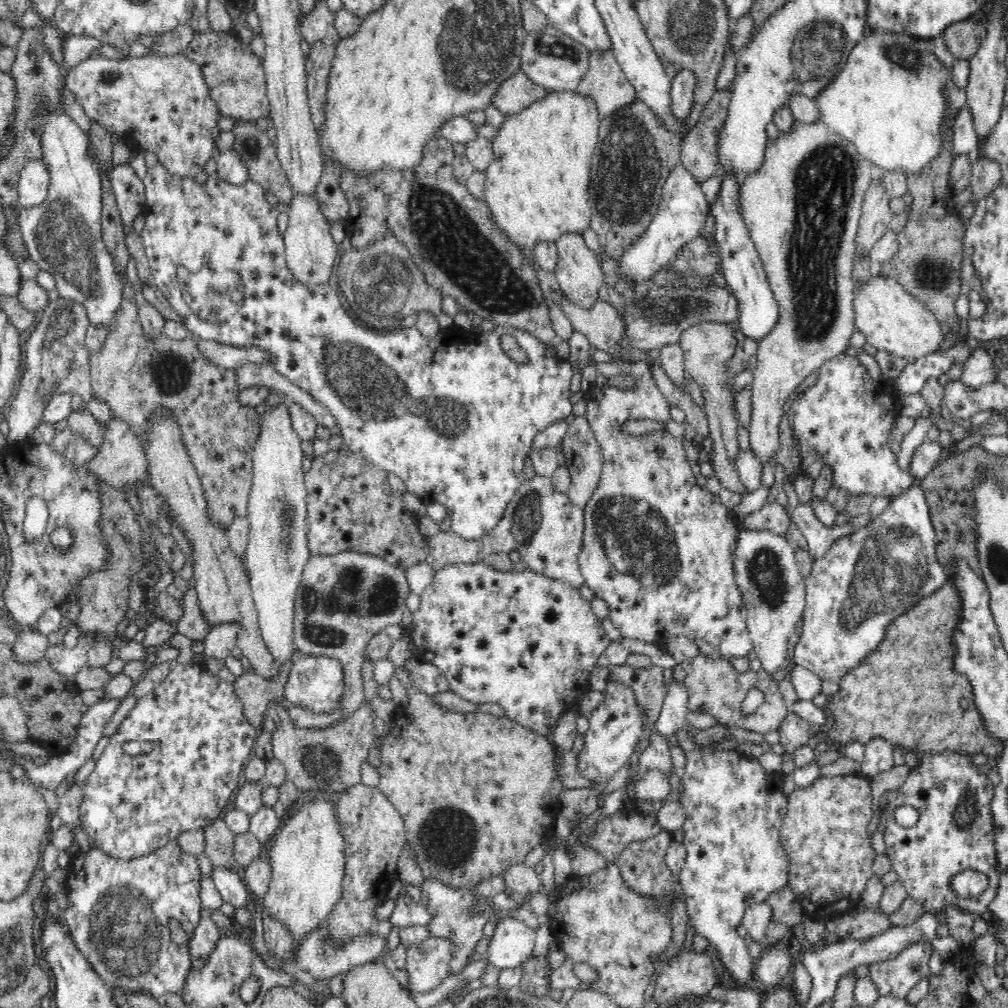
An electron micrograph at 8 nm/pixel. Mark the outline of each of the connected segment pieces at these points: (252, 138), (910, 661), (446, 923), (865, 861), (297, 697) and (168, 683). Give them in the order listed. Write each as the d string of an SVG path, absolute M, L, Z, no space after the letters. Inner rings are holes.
M241 121L235 124L232 132L235 136L232 149L234 149L246 163L248 167L248 178L261 184L266 192L268 191L275 194L279 202L290 203L292 196L294 196L294 193L292 193L292 185L288 183L286 173L282 171L280 159L277 157L277 152L272 141L268 137L268 133L256 129L254 123L243 123Z
M947 579L947 581L941 585L938 590L934 591L934 594L923 598L921 601L918 601L913 608L908 609L904 613L897 616L892 621L892 624L888 626L888 630L886 630L886 636L884 636L884 640L880 642L880 646L872 652L872 654L868 654L868 658L864 660L864 662L860 662L858 666L854 666L854 668L850 668L848 670L848 674L846 676L842 676L839 684L839 691L832 695L828 701L826 701L825 710L826 714L829 716L829 725L826 729L822 730L821 741L832 740L832 742L839 743L853 743L857 742L860 748L874 737L884 738L884 740L890 742L891 745L898 745L904 749L904 752L916 751L918 754L924 752L938 754L944 751L954 751L960 753L961 755L974 755L974 754L985 754L986 757L989 758L990 761L994 762L996 758L1000 757L1002 754L1002 746L1003 742L994 739L992 735L990 735L990 731L984 727L984 721L982 721L982 715L978 713L978 707L976 707L976 703L974 703L974 693L972 692L972 685L970 685L970 681L966 678L966 675L962 673L958 673L956 669L954 669L954 628L958 626L958 622L960 622L960 614L962 614L962 603L960 603L960 593L958 593L958 589L956 589L956 585L952 583L952 579Z
M424 878L420 887L422 892L420 904L432 915L432 919L428 924L430 935L437 936L437 938L449 938L453 942L453 946L455 946L453 957L449 964L449 974L462 972L469 964L468 960L470 960L470 956L474 952L474 946L483 937L488 936L489 927L494 922L494 915L471 912L471 908L477 904L479 898L467 887L454 888L435 880L435 878L428 878L428 880Z
M866 776L819 777L813 784L795 788L787 798L787 814L780 830L781 844L788 857L789 887L797 895L808 918L826 920L837 914L852 912L860 905L872 873L872 862L877 853L872 848L868 826L873 816L871 790L866 790Z
M300 655L292 662L289 676L282 688L283 700L304 710L328 714L340 708L344 686L344 670L337 658L326 655Z
M179 662L152 692L137 700L134 708L129 711L128 715L117 728L116 733L110 737L107 746L100 754L100 759L96 761L95 770L86 780L86 785L83 788L84 799L79 809L79 824L82 825L82 829L84 829L84 832L88 835L91 845L114 858L130 860L140 856L146 856L146 854L162 849L164 846L176 840L184 831L201 831L204 833L205 829L210 826L210 824L213 824L213 821L218 821L218 818L223 817L224 810L226 810L230 798L234 796L238 789L242 766L244 766L244 762L248 760L250 752L253 751L254 740L256 740L259 730L260 728L254 727L254 725L244 717L241 700L233 691L232 683L228 683L214 676L204 665L200 666L198 664L198 666L194 666L193 663ZM132 740L157 742L157 746L152 748L150 752L141 751L139 754L130 755L124 750L124 744L126 744L126 742L132 742Z

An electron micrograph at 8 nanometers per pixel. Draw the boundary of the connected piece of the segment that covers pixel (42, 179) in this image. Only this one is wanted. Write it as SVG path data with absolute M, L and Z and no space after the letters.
M40 159L28 161L20 172L17 191L23 211L39 209L47 197L50 171Z

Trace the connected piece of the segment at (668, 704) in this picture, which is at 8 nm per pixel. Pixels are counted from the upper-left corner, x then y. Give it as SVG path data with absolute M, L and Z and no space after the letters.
M662 670L662 677L668 683L667 693L658 720L653 726L655 734L674 739L677 730L686 726L688 712L688 691L686 687L672 677L672 670Z

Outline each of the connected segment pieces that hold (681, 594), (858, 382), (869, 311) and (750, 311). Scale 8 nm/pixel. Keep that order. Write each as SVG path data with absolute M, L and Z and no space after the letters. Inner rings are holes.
M639 361L638 363L612 363L604 362L597 364L597 372L602 373L606 377L606 381L610 376L618 376L619 374L630 374L635 380L634 388L619 388L618 386L610 386L604 384L602 390L594 388L590 392L590 400L587 402L587 409L585 412L585 418L590 424L591 430L593 430L596 441L602 449L603 466L601 470L600 482L587 505L583 508L583 518L585 527L582 536L582 548L579 554L579 570L586 584L595 592L596 597L600 597L606 601L609 610L609 618L613 622L614 626L621 632L622 637L626 638L638 638L638 640L644 640L644 642L652 643L659 647L663 647L669 638L672 636L686 636L690 640L696 640L696 638L702 638L706 642L716 646L721 652L723 657L740 658L743 656L752 656L753 644L748 635L748 627L746 627L746 614L748 614L748 605L744 603L742 599L742 593L740 589L736 587L736 581L734 581L733 559L732 552L734 552L734 544L736 544L736 534L738 534L738 523L734 522L730 515L728 515L728 509L722 504L717 493L710 492L704 487L699 487L696 483L696 477L690 469L690 463L684 450L682 439L674 438L670 435L667 428L666 430L660 430L662 437L655 438L634 438L634 434L628 434L624 430L624 424L628 420L658 420L658 422L664 422L663 426L666 426L669 420L671 420L670 409L671 405L668 404L666 397L660 392L660 389L656 386L656 382L652 376L652 367ZM670 438L670 444L680 444L678 448L664 448L664 452L660 454L658 452L658 446L656 444L666 444Z
M844 353L827 361L816 374L817 381L814 386L800 393L799 399L791 404L786 414L791 423L797 450L802 451L804 456L809 451L816 450L823 458L823 465L833 468L832 485L848 491L850 495L886 496L894 500L904 494L904 490L912 486L914 477L900 469L896 461L897 455L892 453L887 443L894 422L901 415L898 411L899 398L874 381L858 358L846 356Z
M879 273L869 282L856 286L854 311L855 329L860 330L878 351L916 360L936 353L944 342L945 334L933 312L890 276L883 277Z
M724 170L719 198L709 208L715 218L714 240L720 251L723 276L739 303L740 329L744 337L762 343L773 332L780 319L779 307L767 282L760 255L743 221L740 204L734 201L740 195L739 188L740 184L735 181L735 176Z

